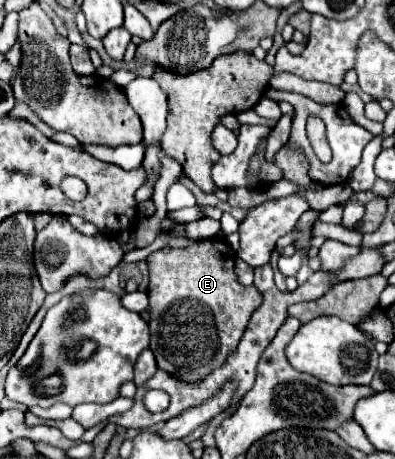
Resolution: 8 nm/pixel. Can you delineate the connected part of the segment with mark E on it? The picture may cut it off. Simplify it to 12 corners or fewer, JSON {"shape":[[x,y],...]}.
{"shape":[[224,240],[148,256],[150,350],[198,382],[262,296]]}

